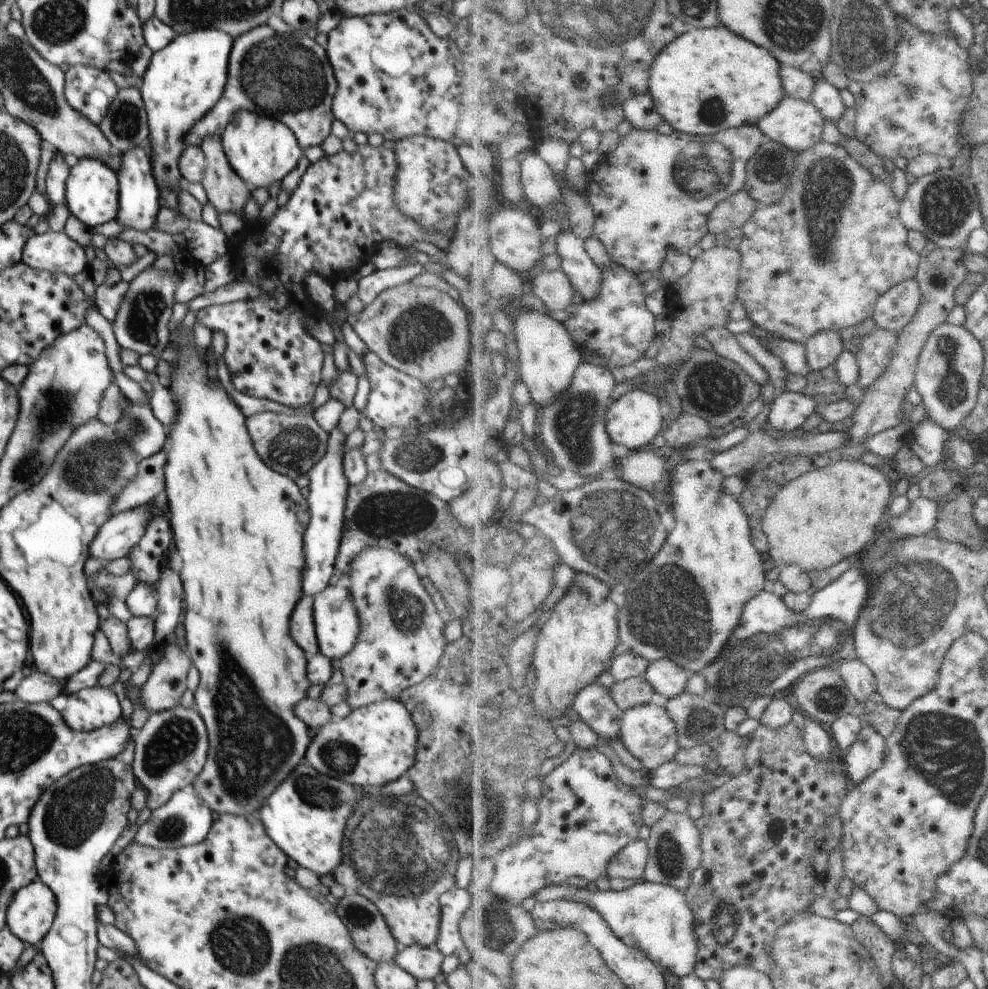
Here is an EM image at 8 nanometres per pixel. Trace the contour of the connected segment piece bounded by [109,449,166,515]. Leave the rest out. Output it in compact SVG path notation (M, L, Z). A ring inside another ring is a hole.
M164 449L153 456L141 459L136 475L115 496L109 512L116 515L150 503L154 496L165 490L163 474Z

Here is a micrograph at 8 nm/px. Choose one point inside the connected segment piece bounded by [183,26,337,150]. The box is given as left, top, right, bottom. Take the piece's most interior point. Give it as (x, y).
(296, 84)

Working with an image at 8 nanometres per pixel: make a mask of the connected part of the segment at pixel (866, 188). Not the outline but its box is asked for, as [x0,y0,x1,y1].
[739,142,921,343]

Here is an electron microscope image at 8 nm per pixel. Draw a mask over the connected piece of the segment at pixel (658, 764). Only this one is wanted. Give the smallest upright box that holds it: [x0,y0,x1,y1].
[621,703,681,773]

